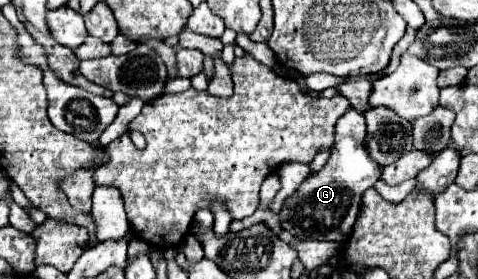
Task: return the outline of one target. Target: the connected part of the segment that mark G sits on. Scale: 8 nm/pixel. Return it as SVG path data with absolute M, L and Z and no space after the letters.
M349 109L339 117L335 125L335 149L325 167L307 177L307 183L283 203L279 221L285 231L297 239L319 239L319 241L347 241L353 223L359 215L361 195L375 185L381 177L381 167L371 159L365 147L365 117L363 113Z

